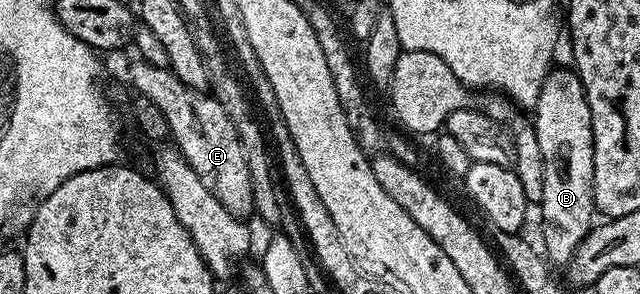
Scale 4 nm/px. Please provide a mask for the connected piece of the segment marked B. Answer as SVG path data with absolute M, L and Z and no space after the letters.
M557 69L549 70L548 75L544 78L544 84L540 90L540 96L534 108L534 126L536 129L536 136L538 137L538 146L542 148L542 161L546 165L546 181L542 184L542 201L538 204L538 211L540 211L540 219L544 222L544 247L542 246L543 254L546 256L549 264L567 265L574 257L574 253L578 249L578 245L588 236L589 231L594 226L594 218L597 214L596 202L594 201L594 133L592 132L592 114L590 113L590 105L586 101L586 93L584 86L580 80L579 75L575 70L568 69L568 71L556 71Z

